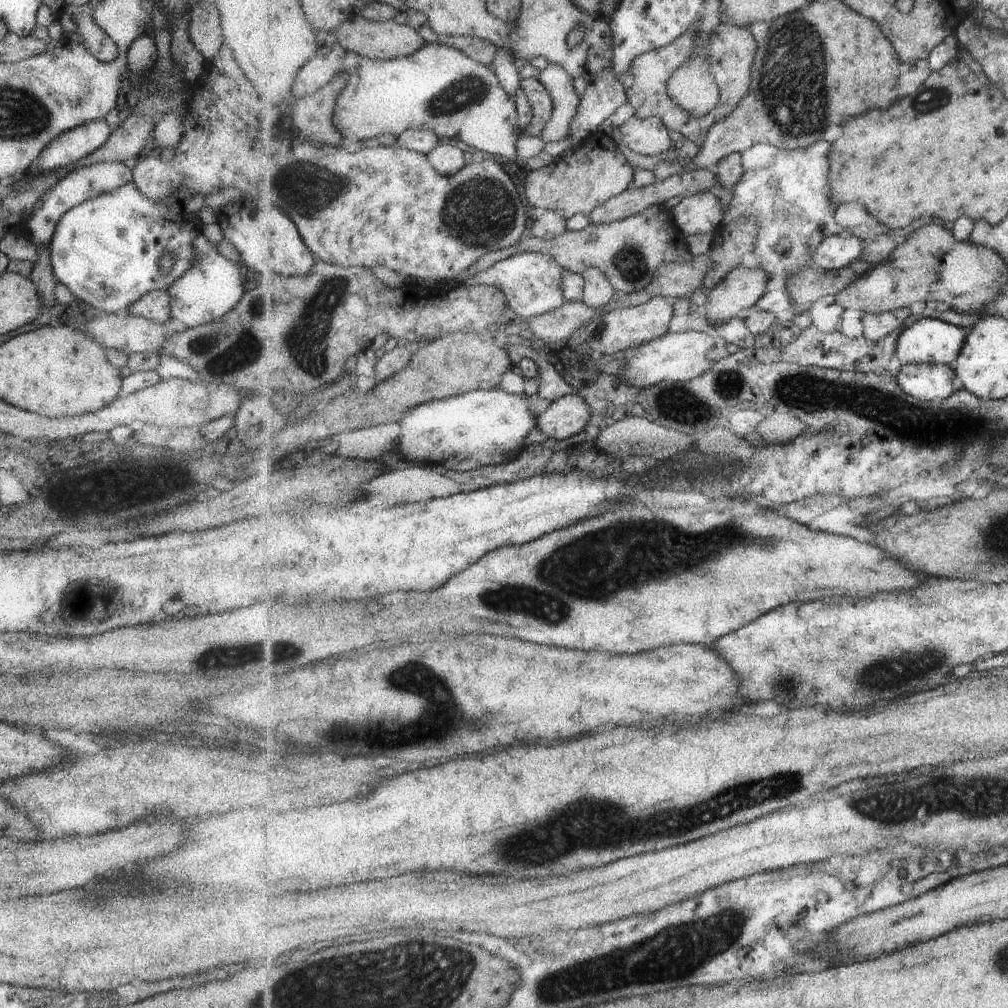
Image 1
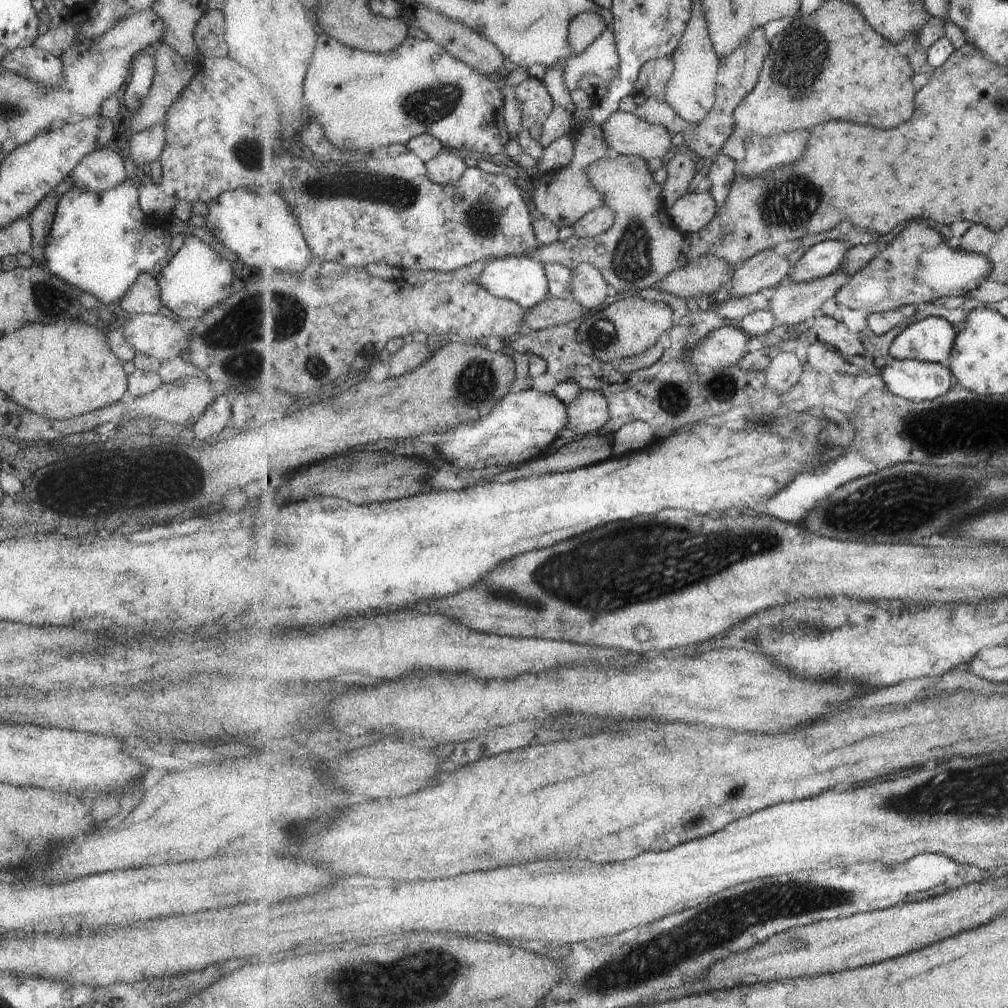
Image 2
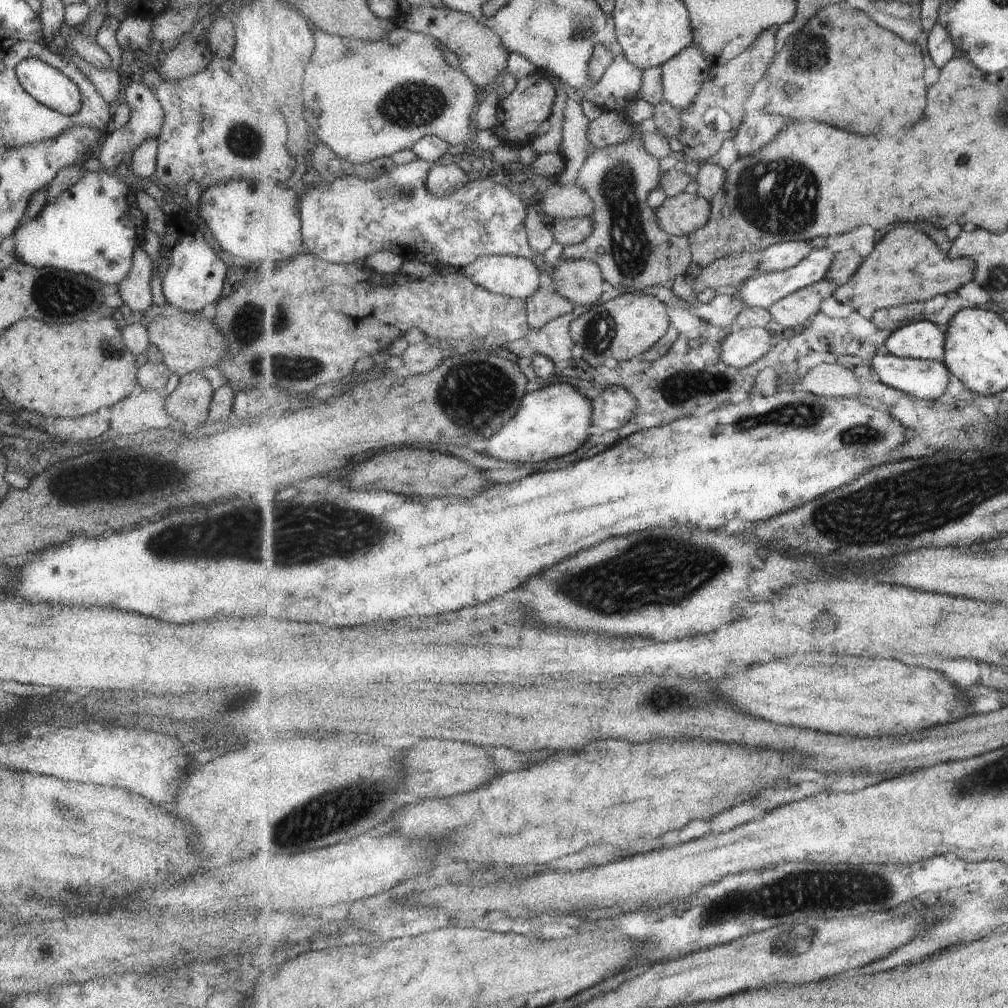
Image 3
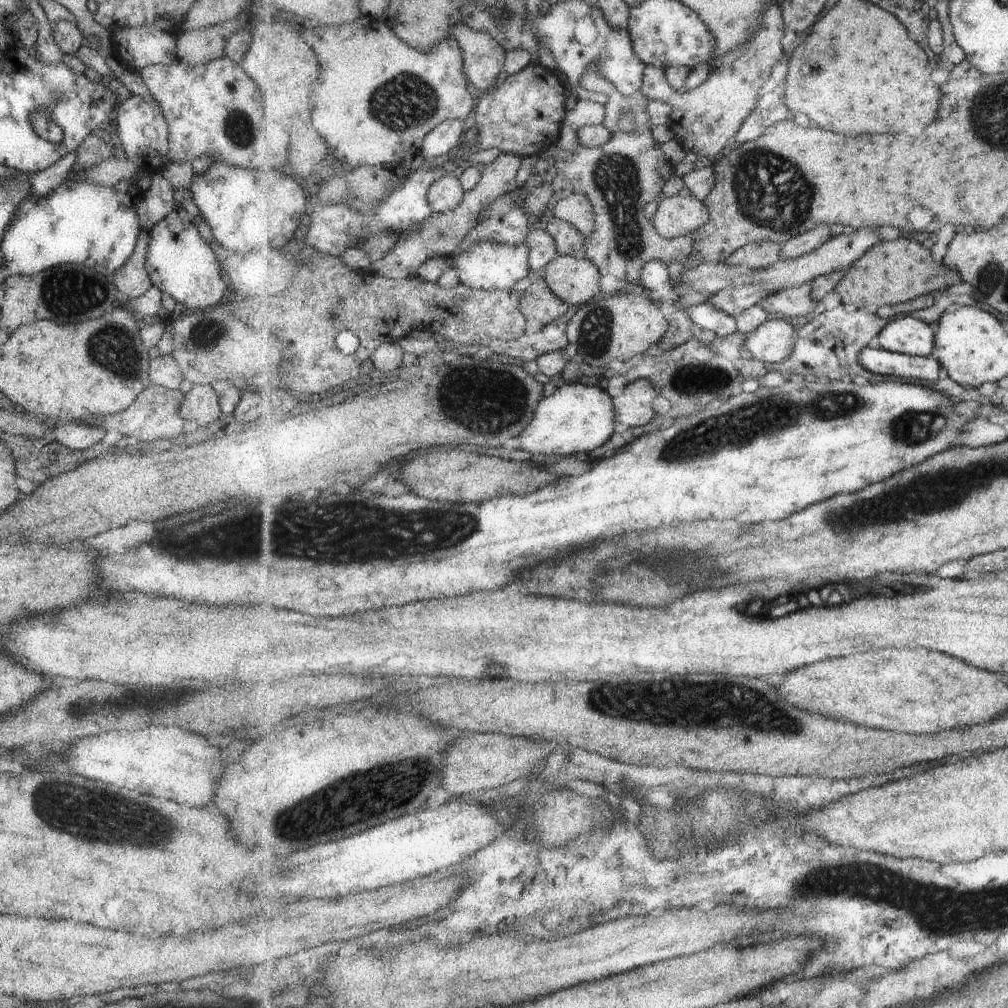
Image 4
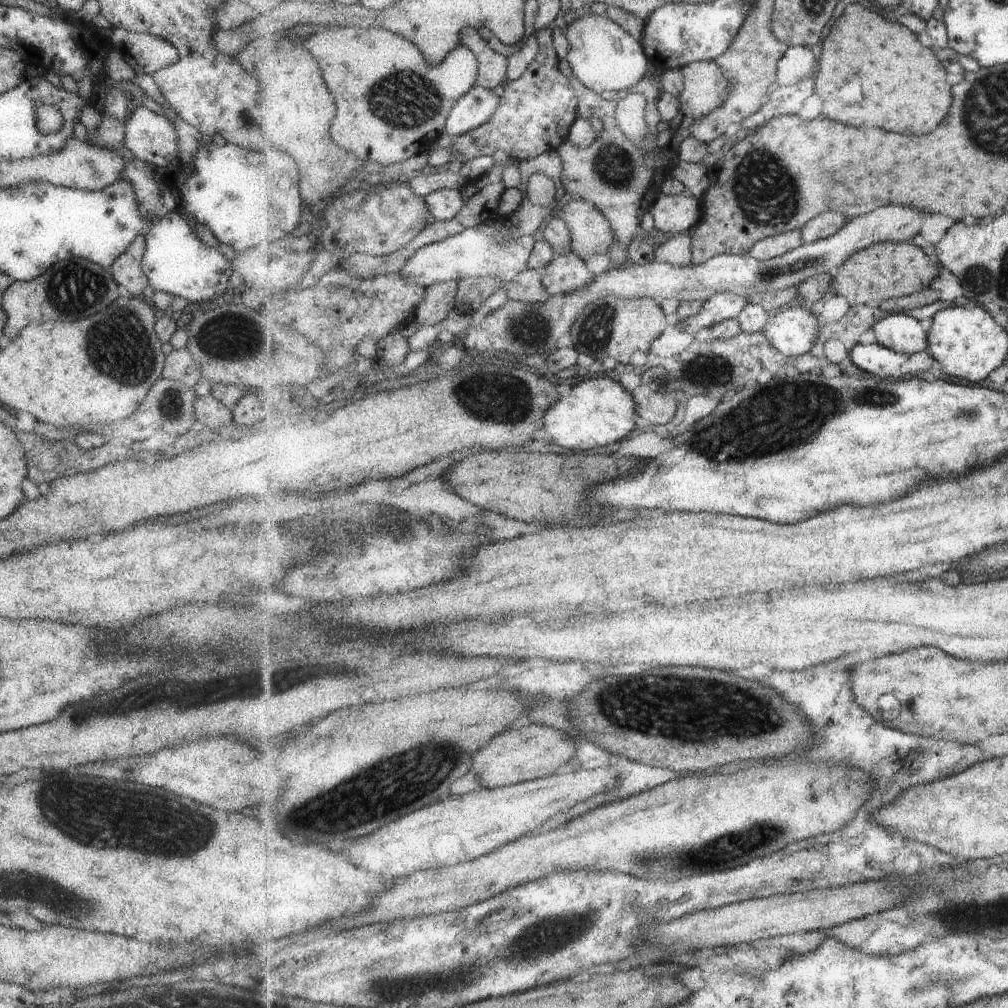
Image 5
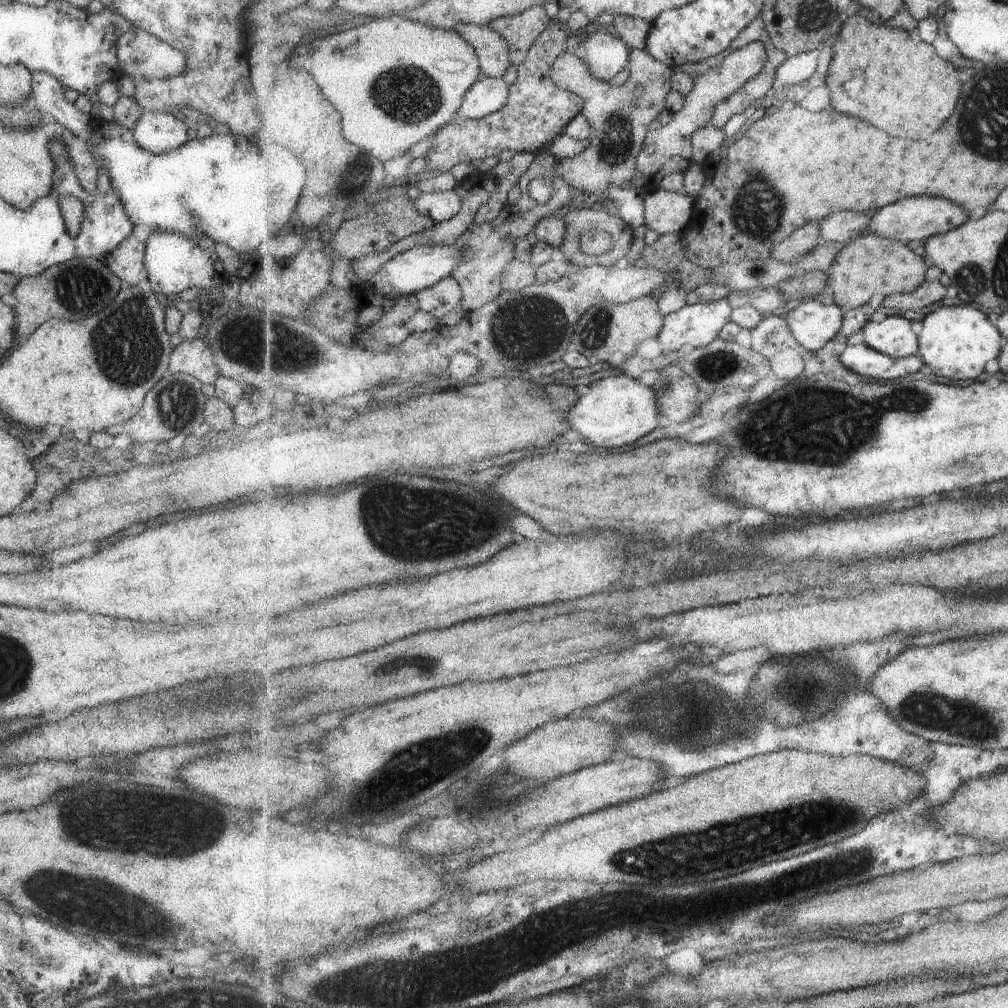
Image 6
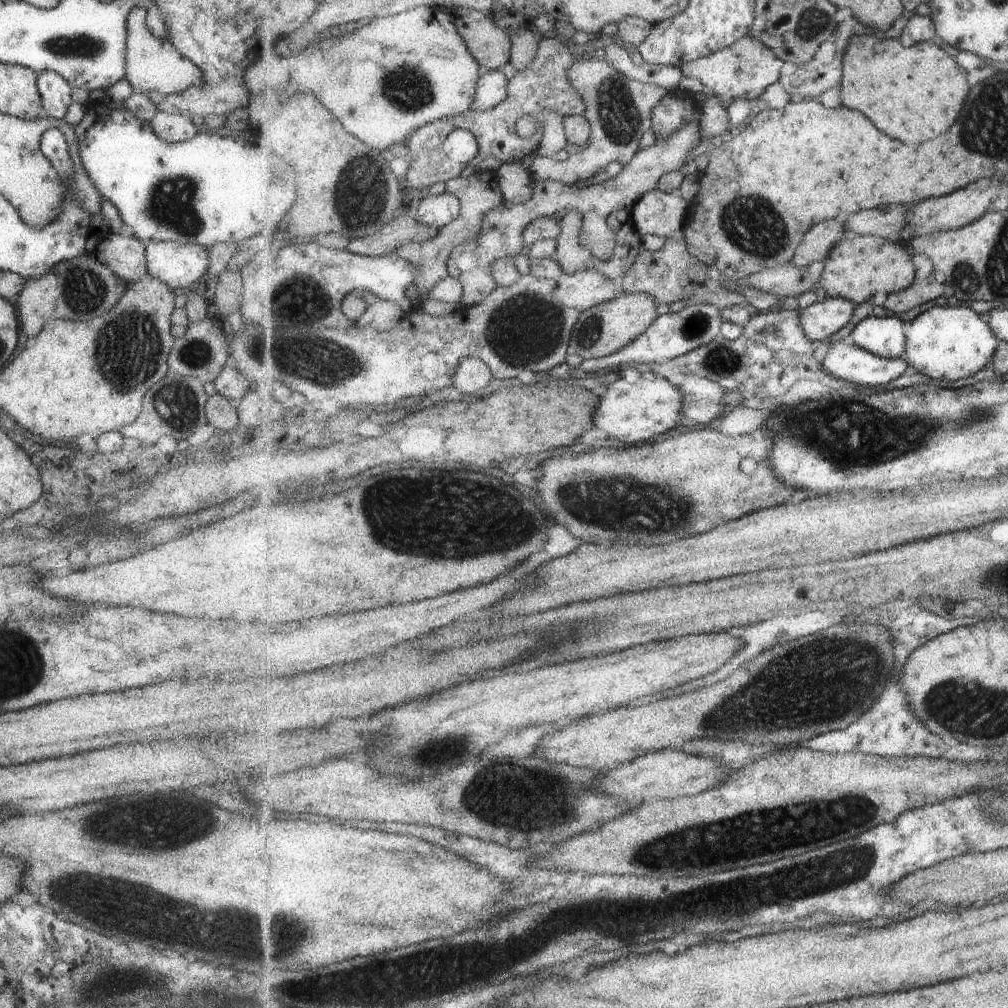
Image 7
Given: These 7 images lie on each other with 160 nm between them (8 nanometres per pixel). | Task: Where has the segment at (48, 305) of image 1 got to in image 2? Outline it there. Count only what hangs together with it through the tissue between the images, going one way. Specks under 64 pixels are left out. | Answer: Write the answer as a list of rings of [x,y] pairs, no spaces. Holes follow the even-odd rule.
[[[50,191],[27,214],[31,233],[29,250],[32,254],[32,260],[41,263],[40,266],[44,266],[44,261],[42,260],[42,250],[44,247],[42,244],[46,234],[49,232],[50,222],[53,220],[58,198],[55,193],[53,194]]]

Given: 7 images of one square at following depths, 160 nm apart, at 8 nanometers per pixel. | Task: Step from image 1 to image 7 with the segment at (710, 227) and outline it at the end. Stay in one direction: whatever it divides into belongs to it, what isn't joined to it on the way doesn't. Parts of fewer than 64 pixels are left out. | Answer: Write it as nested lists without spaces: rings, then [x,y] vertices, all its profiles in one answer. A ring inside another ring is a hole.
[[[657,188],[644,194],[631,213],[641,235],[669,238],[683,230],[690,214],[691,203],[680,194],[668,193]]]

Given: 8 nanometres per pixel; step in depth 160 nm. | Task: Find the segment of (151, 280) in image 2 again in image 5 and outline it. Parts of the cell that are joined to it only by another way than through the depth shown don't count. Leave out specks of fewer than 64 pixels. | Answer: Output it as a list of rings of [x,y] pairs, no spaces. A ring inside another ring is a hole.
[[[140,232],[109,266],[113,280],[126,288],[133,297],[139,297],[141,290],[147,285],[146,276],[140,267],[144,244],[144,235]]]

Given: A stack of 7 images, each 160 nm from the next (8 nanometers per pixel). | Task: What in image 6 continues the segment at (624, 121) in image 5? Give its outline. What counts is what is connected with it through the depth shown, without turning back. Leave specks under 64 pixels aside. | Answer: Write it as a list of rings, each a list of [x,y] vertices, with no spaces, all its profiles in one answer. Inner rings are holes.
[[[759,41],[729,53],[719,67],[715,67],[703,76],[694,76],[693,90],[685,96],[686,103],[673,117],[668,125],[662,125],[655,131],[648,132],[644,148],[640,152],[641,166],[630,180],[631,189],[643,190],[649,184],[655,184],[661,178],[671,173],[684,173],[691,168],[694,160],[692,138],[694,132],[712,124],[716,106],[735,94],[746,82],[757,76],[763,70],[768,59],[765,45]]]

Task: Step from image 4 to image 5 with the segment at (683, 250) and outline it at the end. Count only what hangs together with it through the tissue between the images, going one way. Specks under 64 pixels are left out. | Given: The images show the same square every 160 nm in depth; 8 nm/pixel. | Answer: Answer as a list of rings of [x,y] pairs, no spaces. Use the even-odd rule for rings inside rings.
[[[567,59],[560,61],[560,69],[569,79],[579,97],[579,116],[586,119],[597,117],[603,121],[604,126],[602,134],[591,146],[583,148],[567,140],[557,149],[564,164],[561,180],[562,186],[565,188],[565,192],[569,193],[573,198],[581,197],[596,205],[604,213],[604,216],[609,219],[616,234],[616,244],[608,253],[611,258],[610,266],[615,266],[615,264],[615,267],[629,265],[631,260],[629,260],[628,250],[631,248],[631,241],[634,239],[634,236],[641,235],[643,238],[646,238],[654,246],[655,250],[659,245],[666,243],[670,238],[674,237],[674,235],[661,232],[657,228],[652,233],[648,233],[642,227],[642,218],[653,205],[653,202],[647,200],[645,196],[647,196],[649,188],[653,186],[653,178],[655,178],[654,166],[651,166],[649,162],[655,158],[653,148],[657,147],[657,138],[659,138],[657,124],[662,120],[658,102],[664,91],[661,86],[664,71],[650,64],[644,78],[630,90],[646,96],[645,115],[650,132],[648,133],[648,140],[642,143],[640,147],[619,126],[616,108],[618,107],[618,102],[622,99],[622,95],[613,98],[613,100],[605,100],[603,96],[597,94],[576,77]]]

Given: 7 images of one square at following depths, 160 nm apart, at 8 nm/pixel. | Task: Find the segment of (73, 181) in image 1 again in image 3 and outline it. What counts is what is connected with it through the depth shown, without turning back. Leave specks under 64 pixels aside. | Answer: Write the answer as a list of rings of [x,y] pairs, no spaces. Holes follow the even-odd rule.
[[[141,81],[131,82],[131,84],[127,85],[123,96],[125,96],[124,102],[126,102],[130,110],[129,118],[121,128],[114,129],[110,134],[103,137],[103,144],[101,144],[99,154],[97,155],[97,159],[103,164],[105,170],[108,170],[109,174],[113,170],[121,170],[121,160],[126,151],[131,151],[132,148],[138,147],[147,139],[156,138],[159,134],[164,115],[153,91],[145,87]]]

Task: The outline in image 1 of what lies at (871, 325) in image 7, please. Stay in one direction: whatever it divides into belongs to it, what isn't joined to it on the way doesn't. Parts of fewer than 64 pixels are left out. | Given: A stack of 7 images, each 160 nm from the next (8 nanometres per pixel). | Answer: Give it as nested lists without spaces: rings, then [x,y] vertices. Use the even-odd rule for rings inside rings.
[[[924,316],[910,327],[907,327],[898,337],[893,352],[896,366],[921,363],[952,365],[959,358],[968,332],[969,330],[941,319]]]

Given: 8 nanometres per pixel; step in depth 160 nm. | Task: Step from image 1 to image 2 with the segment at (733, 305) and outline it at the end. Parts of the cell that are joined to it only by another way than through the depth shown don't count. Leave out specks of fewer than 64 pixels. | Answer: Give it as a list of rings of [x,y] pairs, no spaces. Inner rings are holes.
[[[776,247],[757,253],[736,267],[723,295],[744,297],[759,291],[766,292],[783,282],[793,266],[790,256],[775,250]]]

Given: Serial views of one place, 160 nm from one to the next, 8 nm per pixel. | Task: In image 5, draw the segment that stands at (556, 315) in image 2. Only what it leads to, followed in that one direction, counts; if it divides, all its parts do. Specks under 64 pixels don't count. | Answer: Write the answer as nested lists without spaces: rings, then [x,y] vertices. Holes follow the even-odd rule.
[[[528,268],[514,281],[506,286],[507,298],[526,303],[546,302],[551,297],[545,283],[542,281],[541,271]]]

